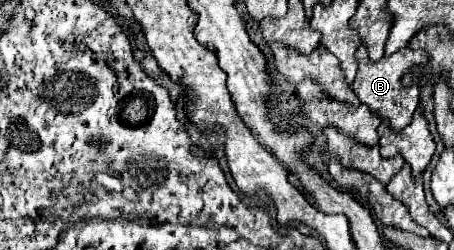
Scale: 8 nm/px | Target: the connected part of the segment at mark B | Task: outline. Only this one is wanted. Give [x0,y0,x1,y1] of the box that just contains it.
[352,45,428,131]

